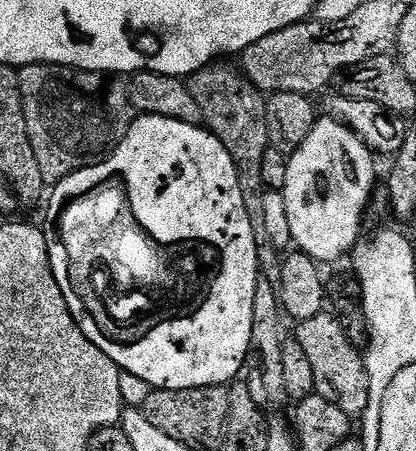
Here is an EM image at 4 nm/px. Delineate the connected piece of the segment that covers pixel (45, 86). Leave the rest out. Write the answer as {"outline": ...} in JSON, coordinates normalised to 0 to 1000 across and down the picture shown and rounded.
{"outline":[[[60,144],[43,169],[72,326],[82,326],[82,353],[91,353],[91,379],[101,379],[108,406],[147,401],[178,388],[178,379],[252,357],[317,279],[322,244],[300,182],[276,169],[173,153],[163,144]]]}

